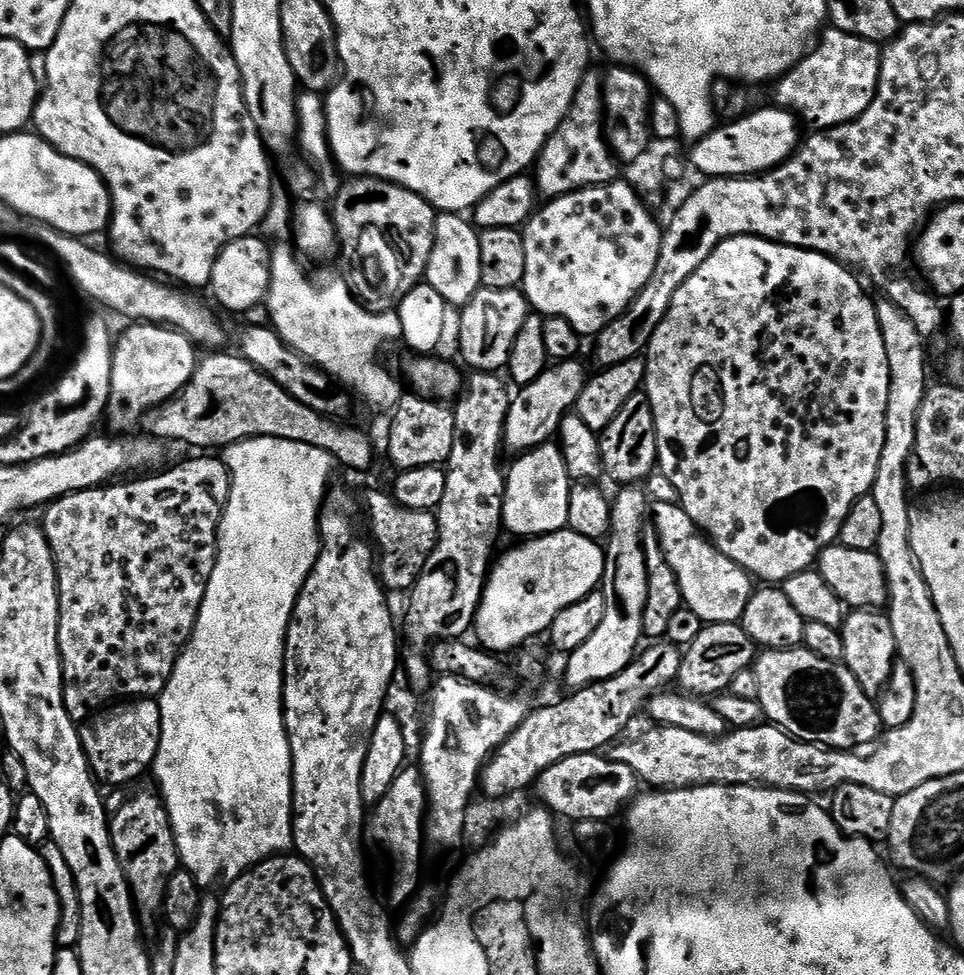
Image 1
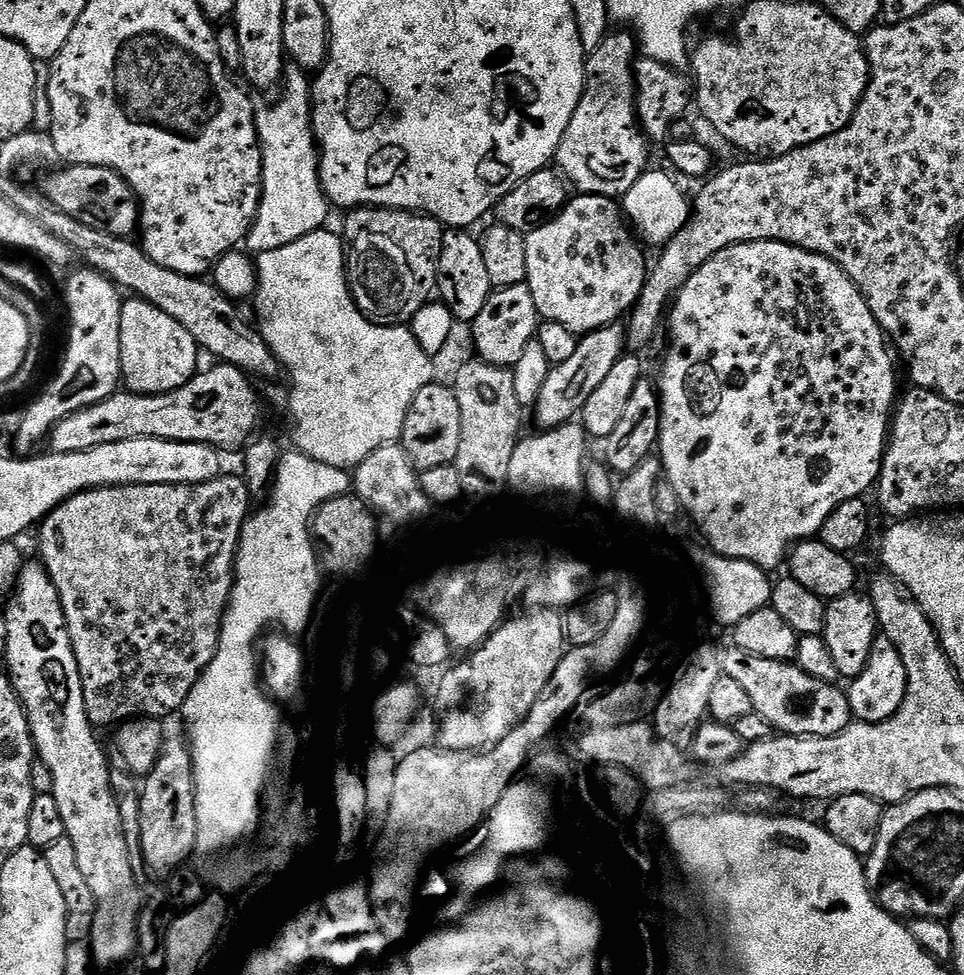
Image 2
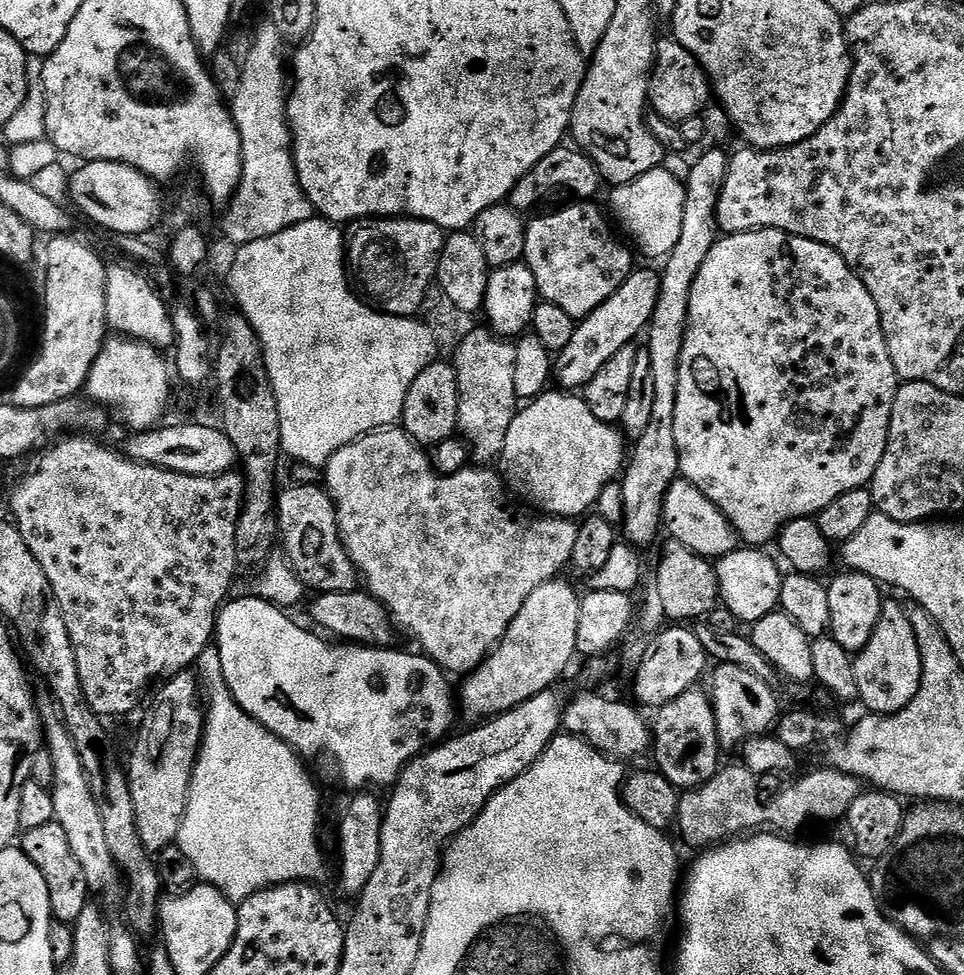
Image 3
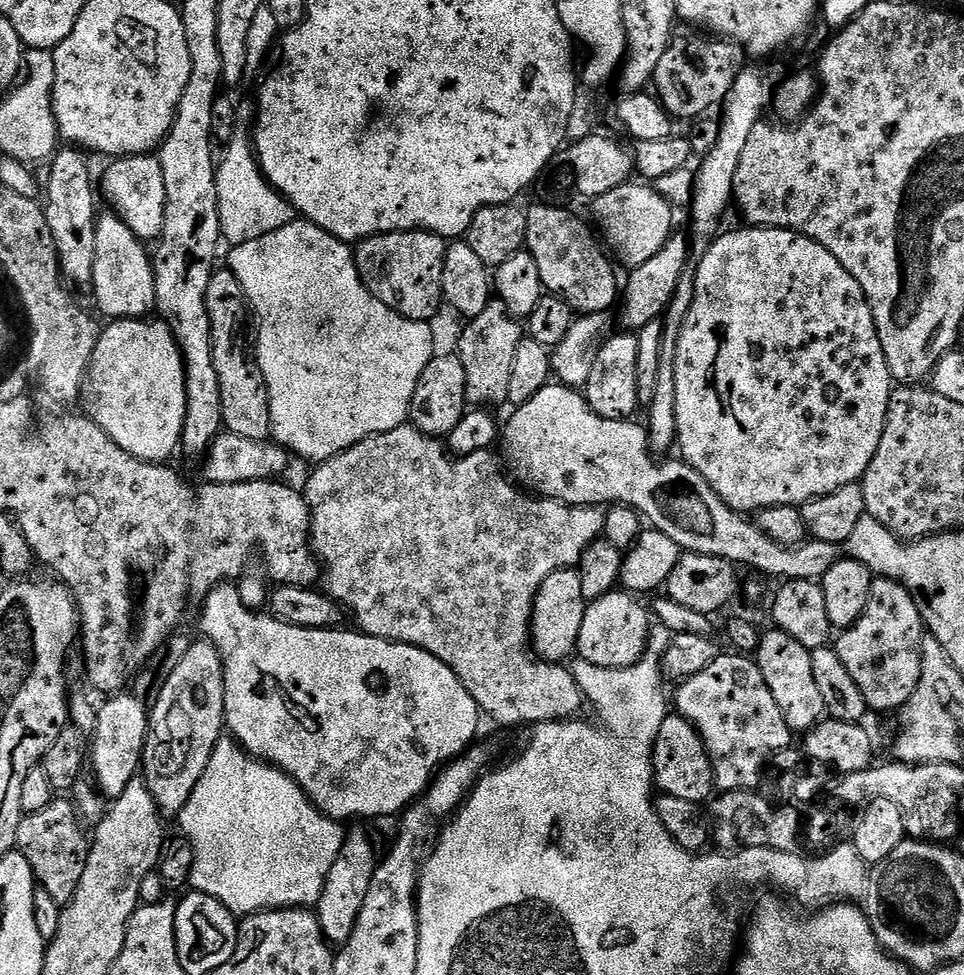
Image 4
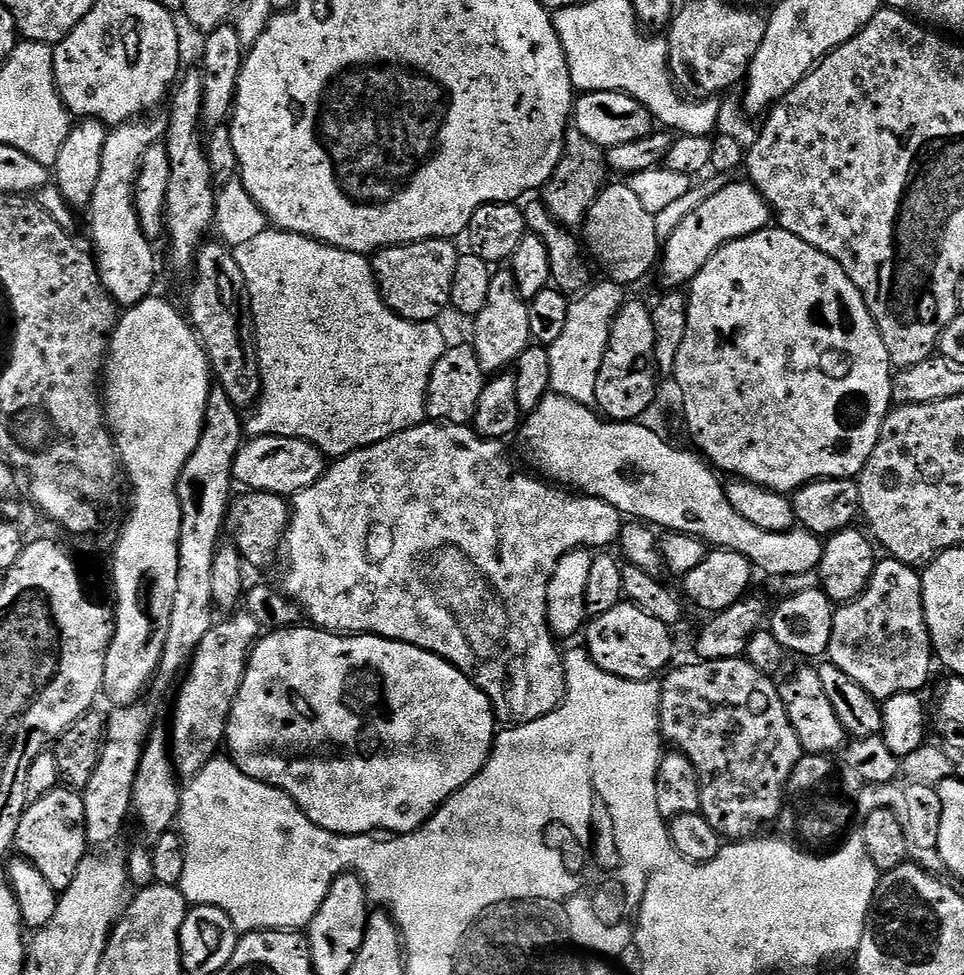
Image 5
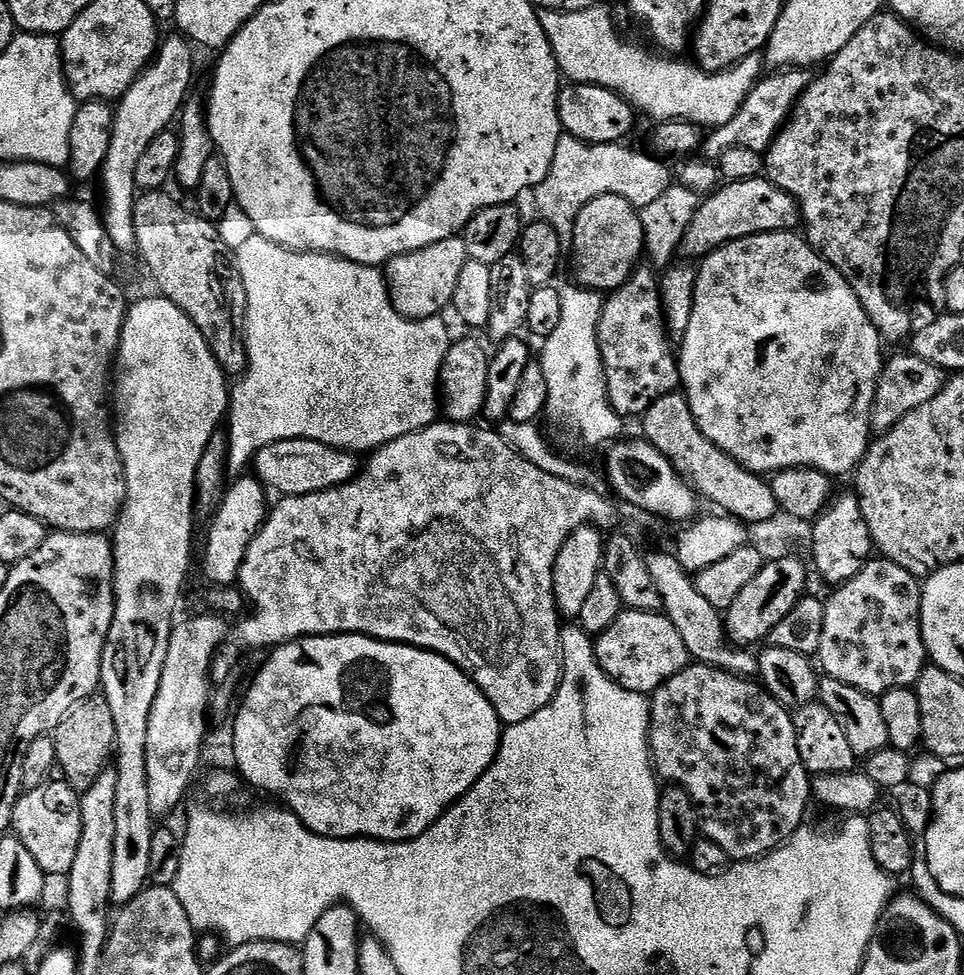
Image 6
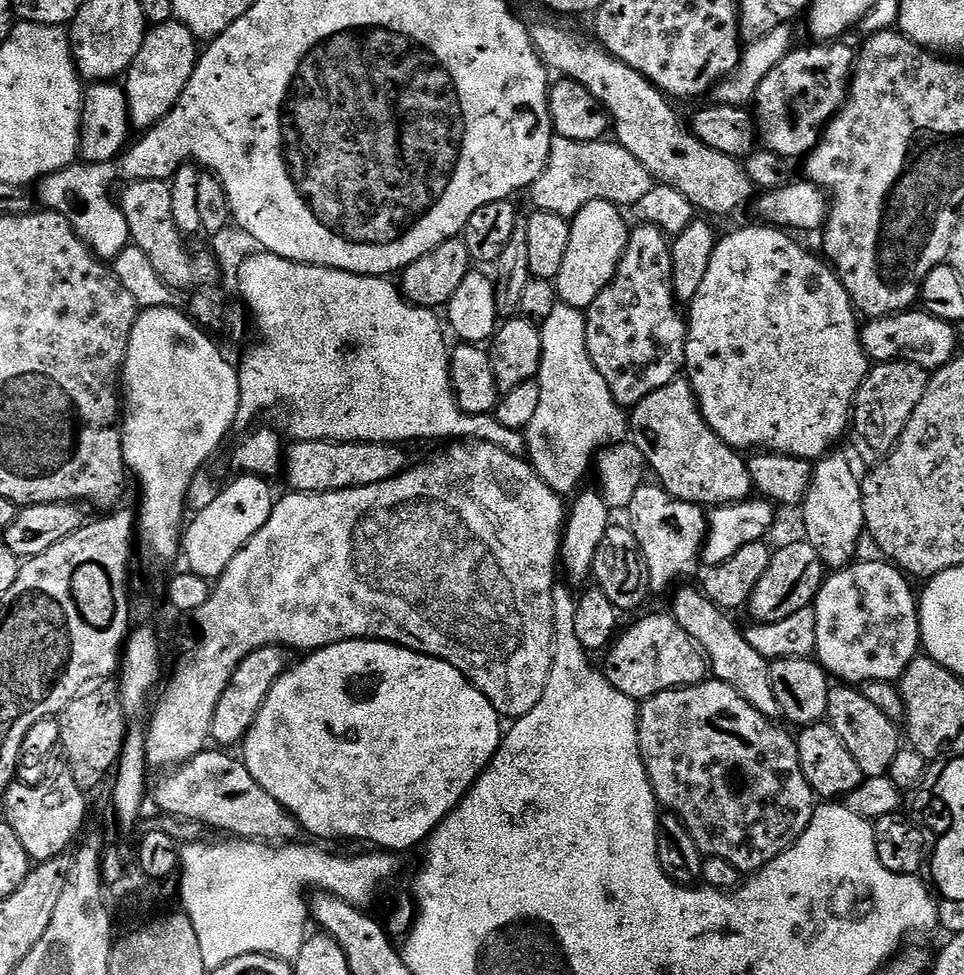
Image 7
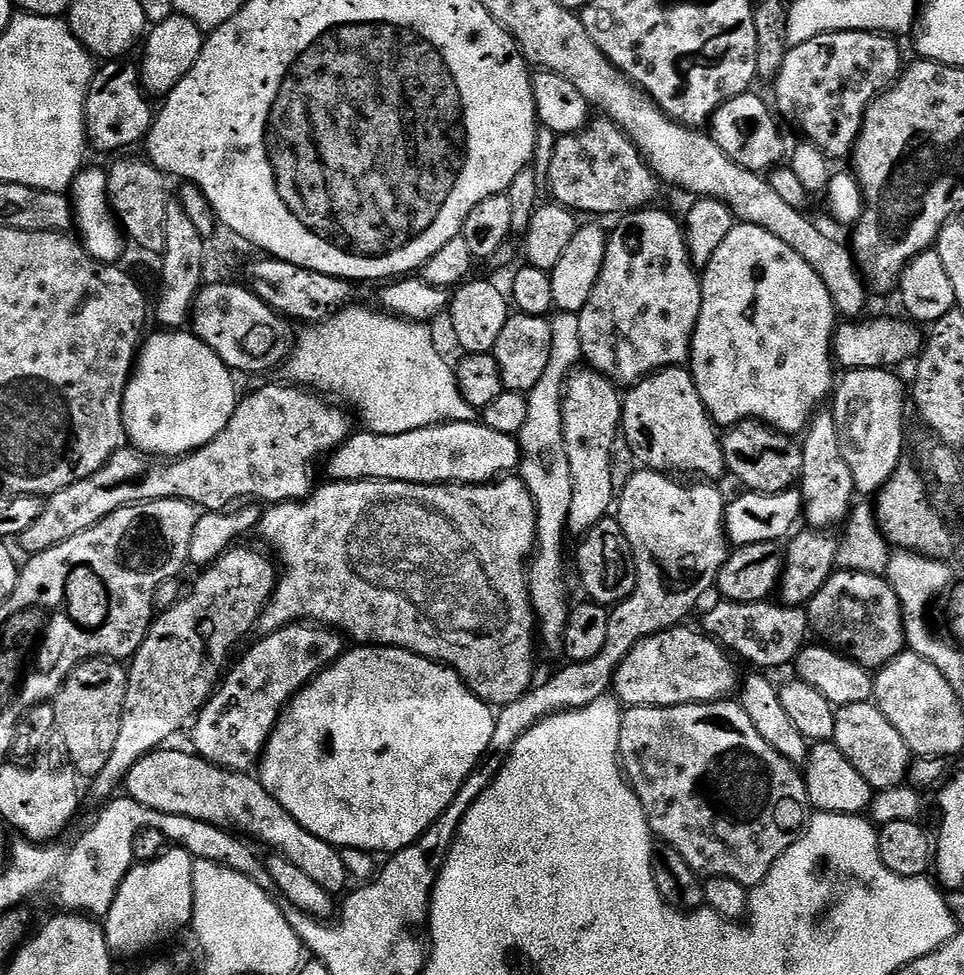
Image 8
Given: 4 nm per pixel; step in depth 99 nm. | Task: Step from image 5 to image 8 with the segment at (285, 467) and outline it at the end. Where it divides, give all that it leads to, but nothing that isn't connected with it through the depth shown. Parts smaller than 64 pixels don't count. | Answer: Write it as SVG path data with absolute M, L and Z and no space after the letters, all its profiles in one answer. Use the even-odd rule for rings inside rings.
M483 422L435 424L410 434L357 431L327 457L333 481L397 480L411 484L486 484L515 473L520 467L520 441L498 434Z

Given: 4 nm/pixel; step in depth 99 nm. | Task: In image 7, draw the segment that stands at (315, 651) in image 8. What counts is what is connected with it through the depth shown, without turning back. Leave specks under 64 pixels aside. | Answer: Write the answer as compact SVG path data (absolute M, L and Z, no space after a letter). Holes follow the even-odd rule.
M266 646L246 654L242 662L234 670L226 690L222 690L222 698L218 698L218 710L214 710L212 723L212 740L217 745L239 745L244 735L252 729L252 723L258 718L258 710L262 710L262 702L266 702L266 694L278 682L278 678L290 667L289 653L280 646Z

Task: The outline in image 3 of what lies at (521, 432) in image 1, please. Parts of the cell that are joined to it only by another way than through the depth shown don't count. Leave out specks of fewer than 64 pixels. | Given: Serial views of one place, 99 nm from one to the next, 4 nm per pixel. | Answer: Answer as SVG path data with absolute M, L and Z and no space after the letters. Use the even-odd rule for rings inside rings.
M634 270L605 304L577 323L570 346L554 360L554 380L560 383L557 385L561 389L583 389L594 378L594 374L598 374L598 370L602 370L602 366L606 366L606 362L618 354L618 350L629 347L633 343L632 339L647 329L652 323L654 308L658 306L660 279L657 273Z

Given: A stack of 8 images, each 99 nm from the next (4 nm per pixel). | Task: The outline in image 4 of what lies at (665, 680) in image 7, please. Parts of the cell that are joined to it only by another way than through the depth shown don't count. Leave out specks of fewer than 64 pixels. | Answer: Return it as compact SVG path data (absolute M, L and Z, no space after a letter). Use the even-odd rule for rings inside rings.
M613 590L587 605L575 649L579 659L607 668L625 668L640 661L648 648L650 612L636 600L639 599L627 590Z

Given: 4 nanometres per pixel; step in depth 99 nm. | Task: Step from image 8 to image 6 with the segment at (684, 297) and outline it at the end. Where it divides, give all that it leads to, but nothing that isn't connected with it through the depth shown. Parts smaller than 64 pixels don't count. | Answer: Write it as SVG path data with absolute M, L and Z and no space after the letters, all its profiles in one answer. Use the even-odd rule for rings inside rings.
M648 266L637 267L632 277L605 299L604 309L596 327L600 361L604 367L604 389L610 406L620 417L643 417L646 409L654 402L658 402L658 398L677 391L680 383L678 360L673 349L672 352L668 349L667 338L669 339L666 335L663 313L660 310L660 282L657 273Z

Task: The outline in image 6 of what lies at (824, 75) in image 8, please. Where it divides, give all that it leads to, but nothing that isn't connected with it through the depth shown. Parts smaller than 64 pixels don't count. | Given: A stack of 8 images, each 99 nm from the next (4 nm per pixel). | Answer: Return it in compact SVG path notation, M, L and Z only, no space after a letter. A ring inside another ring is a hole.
M802 68L776 70L768 75L765 75L757 83L756 87L750 90L742 110L738 110L735 118L730 122L726 122L723 131L728 135L728 140L724 137L725 133L720 130L712 130L705 135L702 152L709 161L719 161L720 156L723 155L728 147L745 147L747 150L763 154L772 145L774 138L779 134L785 122L788 121L788 117L791 116L792 109L800 101L800 95L808 88L810 76Z

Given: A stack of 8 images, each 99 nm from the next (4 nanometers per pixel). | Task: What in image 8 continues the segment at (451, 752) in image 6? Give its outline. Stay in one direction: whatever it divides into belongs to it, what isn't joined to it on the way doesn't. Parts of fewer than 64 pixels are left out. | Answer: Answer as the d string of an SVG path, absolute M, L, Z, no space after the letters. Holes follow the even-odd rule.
M356 646L353 649L353 652L352 649L345 651L344 655L317 674L286 705L272 727L268 744L264 747L264 755L258 761L258 779L260 785L287 810L290 818L294 818L298 826L310 830L314 838L322 838L322 842L333 844L341 850L357 848L360 852L384 852L383 854L401 852L406 846L419 840L422 834L426 834L426 830L430 830L430 826L438 822L450 802L454 802L454 794L462 790L462 782L466 782L469 774L476 769L486 746L490 746L490 738L494 738L496 718L493 709L475 696L462 677L446 664L438 664L425 656L408 652L405 648Z

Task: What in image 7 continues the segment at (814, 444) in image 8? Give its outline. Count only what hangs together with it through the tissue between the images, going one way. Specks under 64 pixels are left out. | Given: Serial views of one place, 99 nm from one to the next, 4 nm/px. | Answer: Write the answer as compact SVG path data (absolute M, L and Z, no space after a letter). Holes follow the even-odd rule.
M840 450L815 461L810 490L802 505L805 532L803 535L806 542L814 546L814 550L818 550L818 558L822 558L825 569L847 568L857 559L859 540L866 535L861 483L861 477L856 477L851 462L840 453Z

